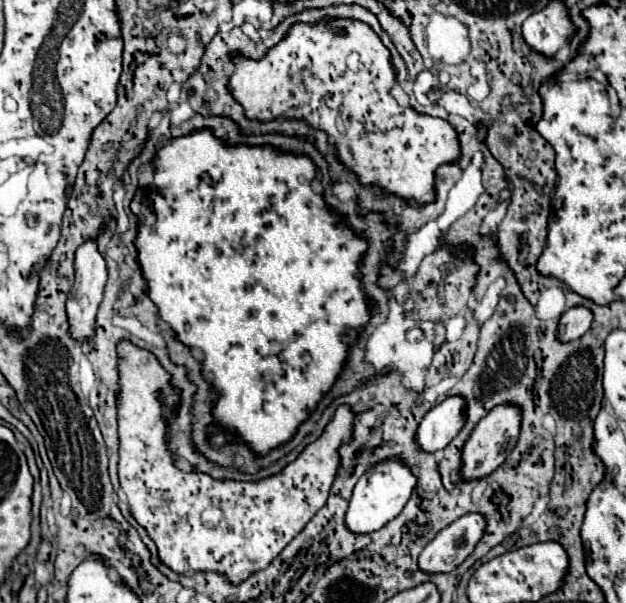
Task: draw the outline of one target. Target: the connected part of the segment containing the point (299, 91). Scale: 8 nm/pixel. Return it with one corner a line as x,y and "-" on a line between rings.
325,17
315,25
295,23
263,59
249,59
235,51
231,63
235,69
227,87
233,93
233,99
241,103
247,119
305,119
311,129
327,133
329,143
337,151
337,159
361,185
375,185
385,195
395,195
409,205
435,203
435,171
461,157
457,131
447,121
419,113
413,107
401,107
395,97
389,95
389,89
395,83
391,53
367,23
333,17

